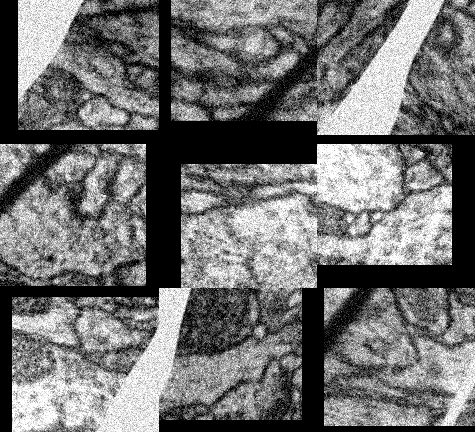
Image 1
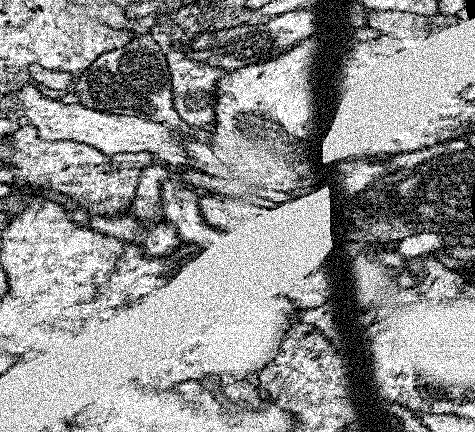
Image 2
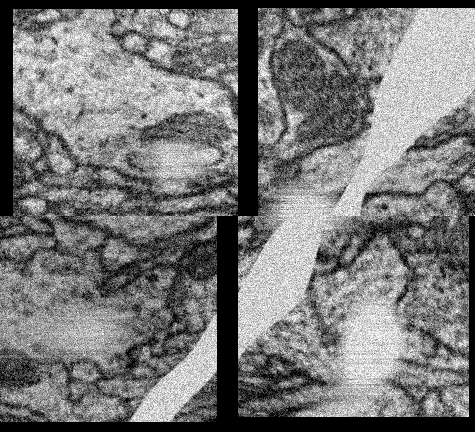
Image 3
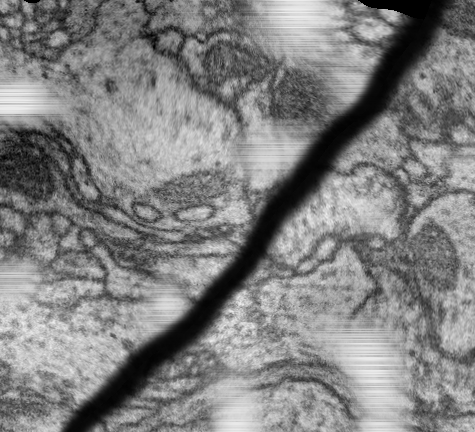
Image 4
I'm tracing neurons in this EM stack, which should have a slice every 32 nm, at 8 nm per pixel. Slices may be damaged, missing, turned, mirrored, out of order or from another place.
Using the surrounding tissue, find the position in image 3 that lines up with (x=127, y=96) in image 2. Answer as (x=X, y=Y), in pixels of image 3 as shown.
(x=325, y=114)

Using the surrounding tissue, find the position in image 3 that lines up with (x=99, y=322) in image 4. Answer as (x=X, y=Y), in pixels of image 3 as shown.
(x=56, y=272)

